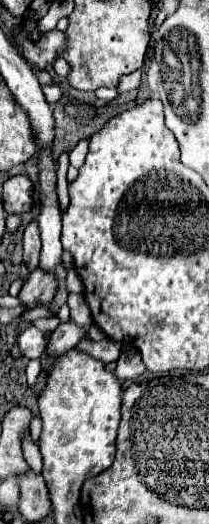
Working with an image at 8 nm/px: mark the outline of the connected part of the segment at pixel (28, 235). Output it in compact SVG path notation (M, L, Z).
M29 221L25 231L23 231L23 261L27 263L27 267L33 271L37 267L39 261L39 249L41 249L41 241L39 241L39 227L37 221Z

